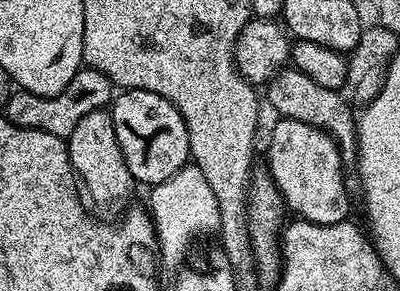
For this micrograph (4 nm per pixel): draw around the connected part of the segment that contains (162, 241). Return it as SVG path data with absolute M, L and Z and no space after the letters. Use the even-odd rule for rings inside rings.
M188 164L177 171L169 180L150 189L148 211L154 220L155 235L158 237L160 263L167 269L182 267L193 240L207 234L214 235L220 226L220 205L213 188L207 183L201 170Z

